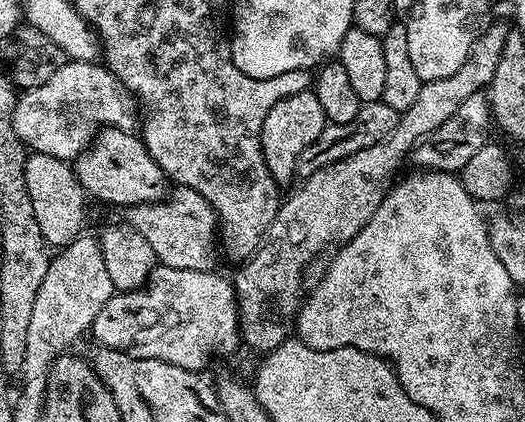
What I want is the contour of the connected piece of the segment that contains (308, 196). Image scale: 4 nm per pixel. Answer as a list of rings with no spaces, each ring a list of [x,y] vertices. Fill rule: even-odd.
[[[502,23],[489,24],[478,39],[474,39],[466,63],[462,63],[454,75],[421,84],[414,103],[400,114],[398,127],[394,127],[382,143],[354,151],[354,155],[346,155],[346,159],[338,159],[338,163],[314,171],[299,182],[300,189],[293,188],[293,193],[281,200],[274,223],[270,223],[255,255],[243,262],[234,276],[236,304],[240,307],[240,335],[245,346],[257,349],[260,355],[267,355],[293,336],[296,314],[306,297],[304,272],[308,264],[319,253],[327,254],[328,245],[339,247],[352,241],[374,211],[378,211],[386,190],[397,176],[395,173],[403,167],[404,160],[407,162],[411,158],[412,150],[424,138],[438,131],[438,127],[462,107],[465,99],[487,90],[494,79],[498,59],[502,59],[509,32],[509,26]]]

